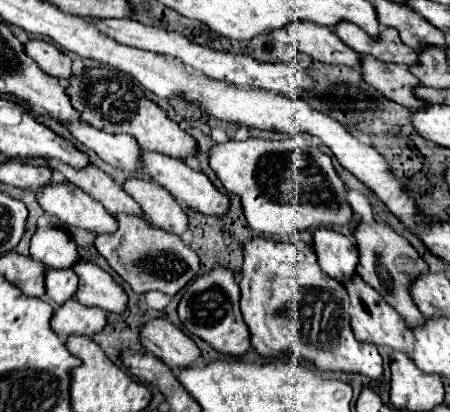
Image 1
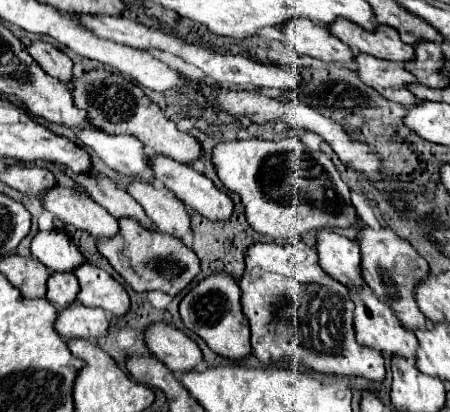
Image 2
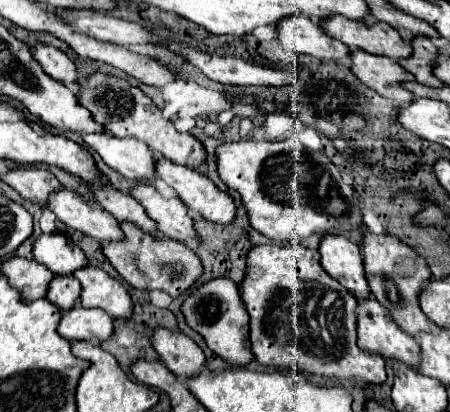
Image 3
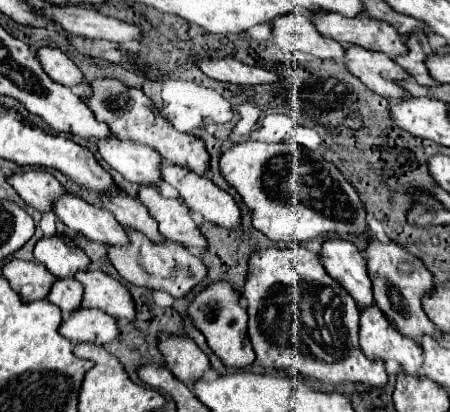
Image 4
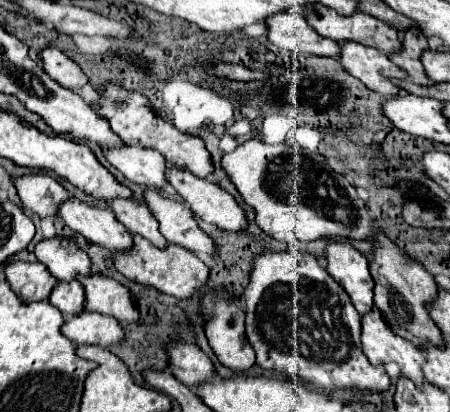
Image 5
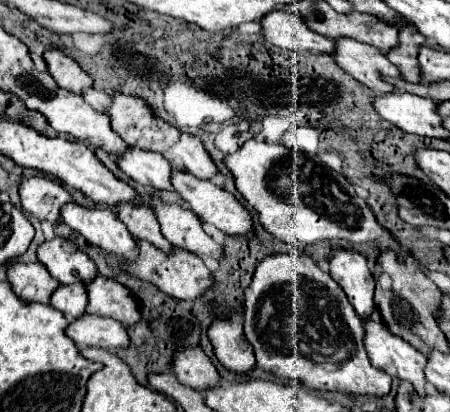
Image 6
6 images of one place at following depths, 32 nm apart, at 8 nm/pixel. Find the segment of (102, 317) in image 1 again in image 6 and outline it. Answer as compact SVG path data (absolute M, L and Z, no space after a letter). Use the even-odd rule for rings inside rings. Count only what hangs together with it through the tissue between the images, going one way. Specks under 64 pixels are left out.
M84 314L72 320L68 324L66 336L70 336L78 348L100 346L104 350L116 350L128 344L126 328L118 320L96 314Z

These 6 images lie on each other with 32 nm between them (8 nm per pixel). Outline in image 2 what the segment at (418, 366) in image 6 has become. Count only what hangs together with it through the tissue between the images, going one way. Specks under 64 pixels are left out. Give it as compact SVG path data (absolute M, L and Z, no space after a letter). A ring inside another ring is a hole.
M368 286L350 288L350 294L352 294L352 302L354 302L354 332L356 332L356 340L362 346L380 348L380 350L384 350L388 354L400 354L406 360L414 360L416 358L418 340L416 340L414 332L408 332L400 324L398 316L394 316L394 312L392 312L392 308L388 308L388 304L380 302L378 296Z

